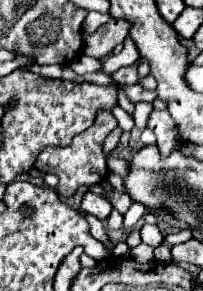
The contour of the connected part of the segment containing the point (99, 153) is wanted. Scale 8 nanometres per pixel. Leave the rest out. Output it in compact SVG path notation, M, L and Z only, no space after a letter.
M99 111L97 117L95 117L95 123L87 131L83 131L81 135L77 135L69 147L47 147L39 155L35 167L41 169L41 171L45 171L45 173L55 173L59 177L57 191L63 197L73 195L81 185L101 183L109 175L107 165L105 165L105 155L103 155L103 143L105 143L105 139L109 137L109 133L115 127L117 127L117 121L111 115L111 111Z

